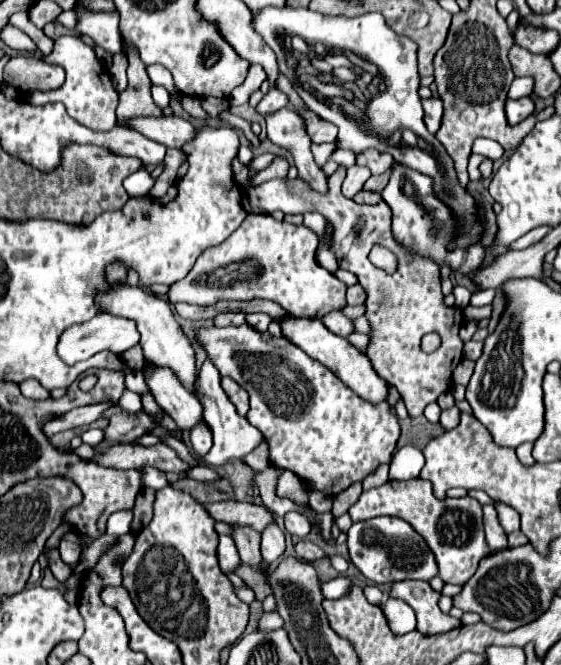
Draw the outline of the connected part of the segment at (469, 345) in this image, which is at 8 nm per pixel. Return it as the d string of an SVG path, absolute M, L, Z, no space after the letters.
M469 340L465 342L465 348L463 348L463 357L469 360L479 360L479 356L483 354L483 342L473 342Z

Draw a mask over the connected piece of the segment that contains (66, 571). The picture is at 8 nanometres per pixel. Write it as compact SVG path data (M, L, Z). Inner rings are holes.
M51 550L51 552L47 552L45 554L47 558L49 558L49 562L51 562L51 572L53 572L53 576L63 584L69 576L71 576L71 568L67 566L67 564L63 564L63 560L59 558L59 552L57 550Z

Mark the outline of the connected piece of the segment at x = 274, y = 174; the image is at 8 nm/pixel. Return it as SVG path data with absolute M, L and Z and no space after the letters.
M273 158L273 162L265 168L265 170L259 170L255 176L253 176L253 184L259 186L267 180L275 180L275 178L287 178L287 172L289 172L289 162L285 158Z

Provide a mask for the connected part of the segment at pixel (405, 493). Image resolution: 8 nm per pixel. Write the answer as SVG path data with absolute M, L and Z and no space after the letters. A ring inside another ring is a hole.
M421 478L407 482L389 480L381 488L363 492L357 504L349 508L349 516L353 522L371 520L377 516L397 516L407 520L433 548L439 564L439 578L447 584L463 586L477 572L479 562L491 554L485 540L481 504L471 496L439 500L433 496L431 484L427 484Z

